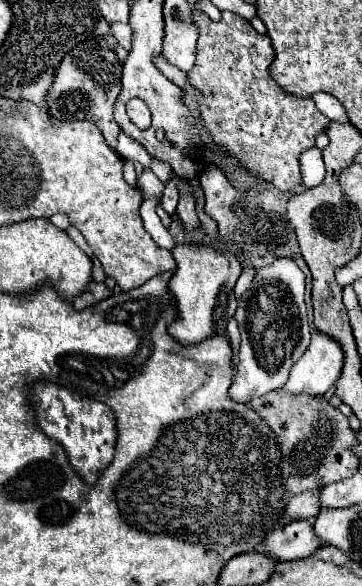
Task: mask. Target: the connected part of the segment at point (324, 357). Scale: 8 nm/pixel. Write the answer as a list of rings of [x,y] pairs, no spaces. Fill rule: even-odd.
[[[314,331],[310,347],[292,365],[290,379],[282,389],[300,395],[322,395],[336,383],[342,371],[342,359],[344,355],[338,341]]]

